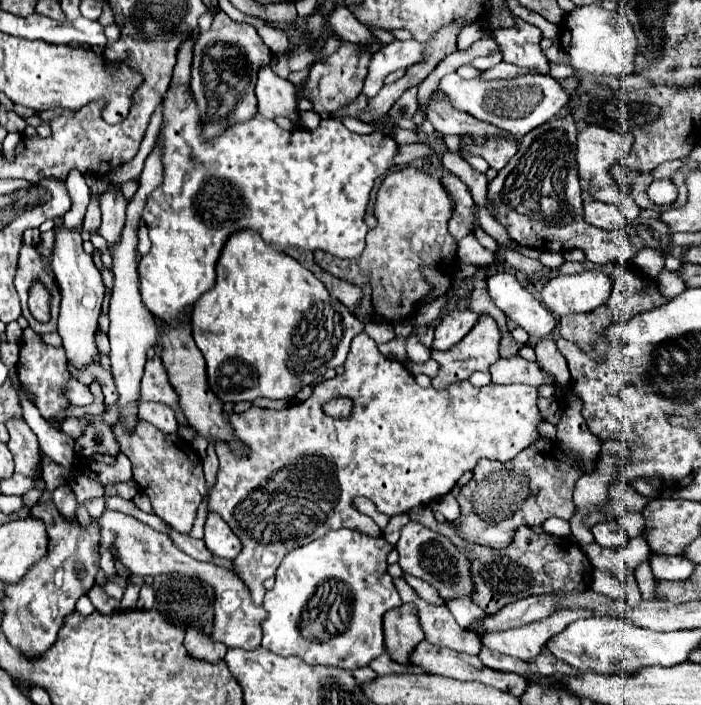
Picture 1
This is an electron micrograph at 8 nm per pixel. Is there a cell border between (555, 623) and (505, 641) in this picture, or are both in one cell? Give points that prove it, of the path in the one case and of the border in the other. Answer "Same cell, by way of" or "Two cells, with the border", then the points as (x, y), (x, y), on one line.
Same cell, by way of (531, 638)

